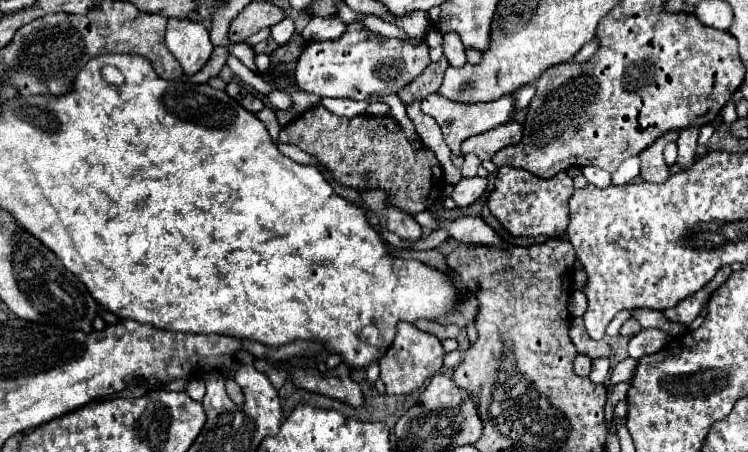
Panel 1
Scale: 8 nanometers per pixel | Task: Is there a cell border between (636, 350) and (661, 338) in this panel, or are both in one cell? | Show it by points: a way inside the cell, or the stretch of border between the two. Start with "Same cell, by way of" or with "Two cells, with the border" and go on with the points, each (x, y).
Same cell, by way of (638, 340)

